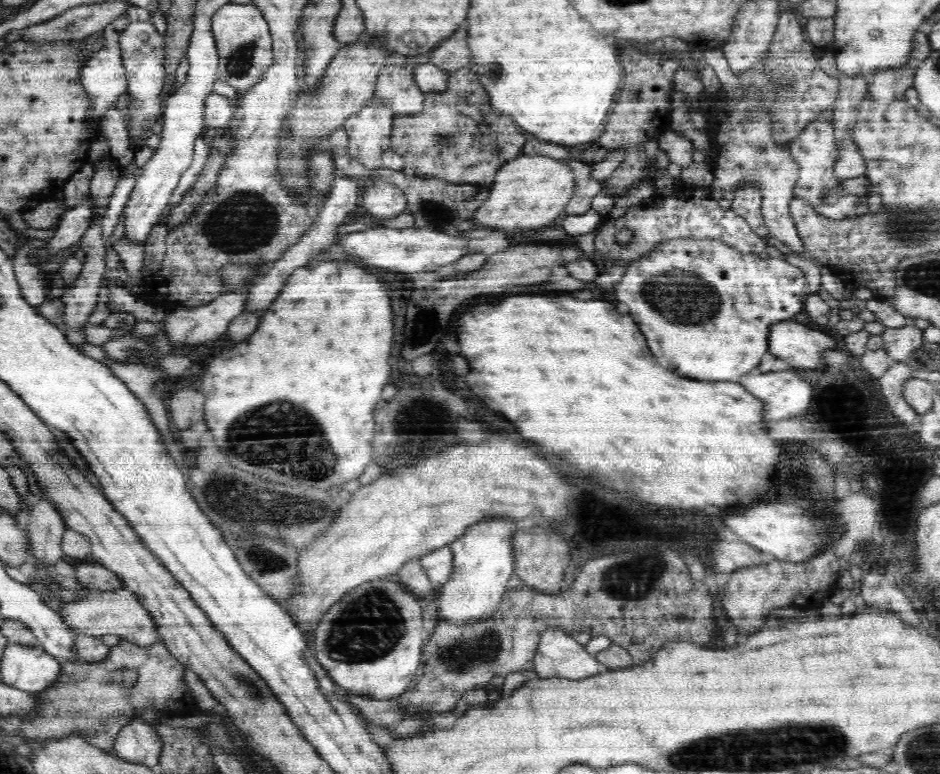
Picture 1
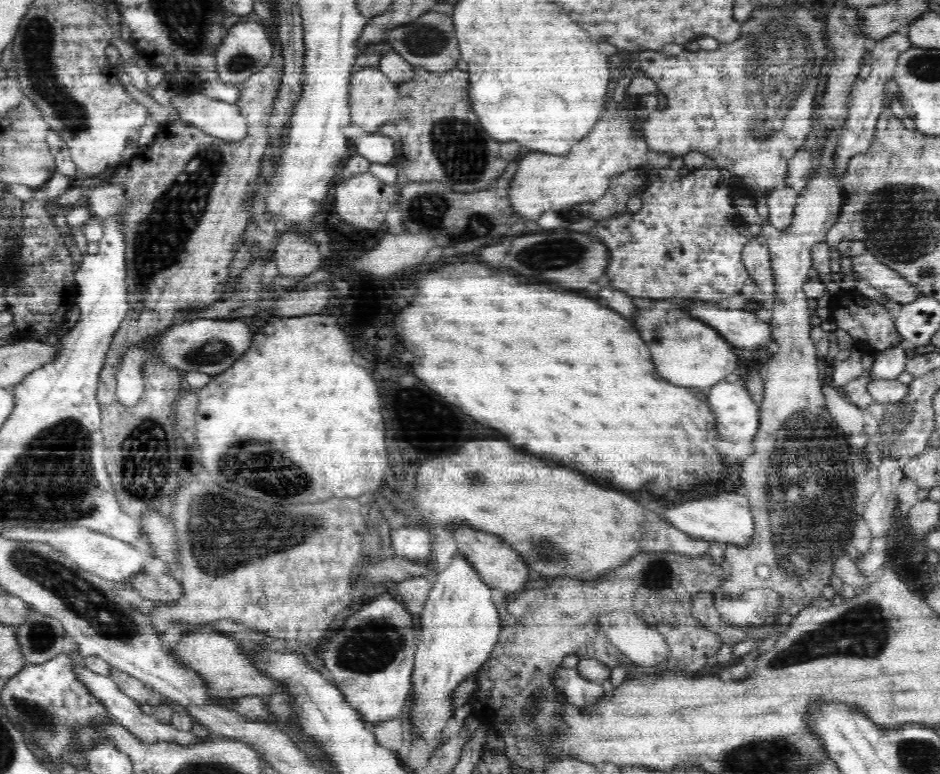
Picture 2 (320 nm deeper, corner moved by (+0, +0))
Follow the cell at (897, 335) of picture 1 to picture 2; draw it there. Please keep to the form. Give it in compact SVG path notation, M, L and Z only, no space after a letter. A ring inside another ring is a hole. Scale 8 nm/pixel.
M904 343L892 346L875 354L875 359L869 377L871 380L892 380L905 370L908 360L908 346Z

